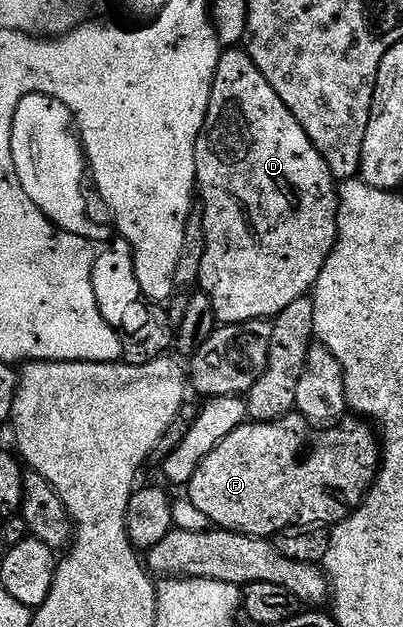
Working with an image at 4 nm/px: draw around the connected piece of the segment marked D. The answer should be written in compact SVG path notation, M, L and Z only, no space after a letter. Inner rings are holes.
M226 49L218 58L218 67L214 71L214 84L208 101L208 113L204 117L204 125L200 129L200 137L196 141L196 184L197 194L200 196L200 214L203 217L203 233L206 238L204 245L204 257L200 263L198 283L201 290L210 299L214 318L222 325L237 325L247 323L253 319L273 320L292 301L305 299L314 290L314 283L320 277L324 265L328 261L334 242L338 240L338 189L334 174L328 169L328 165L320 157L320 153L308 141L308 133L300 129L296 117L276 97L276 89L268 85L264 73L256 69L252 57L244 49Z

